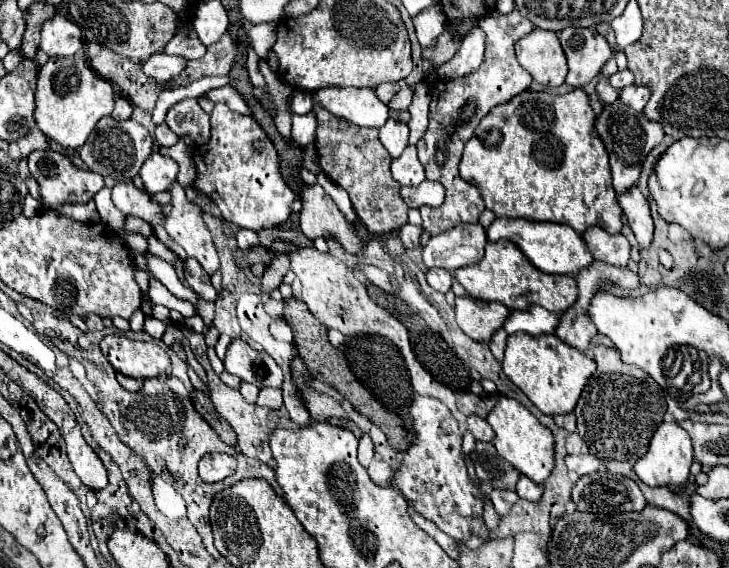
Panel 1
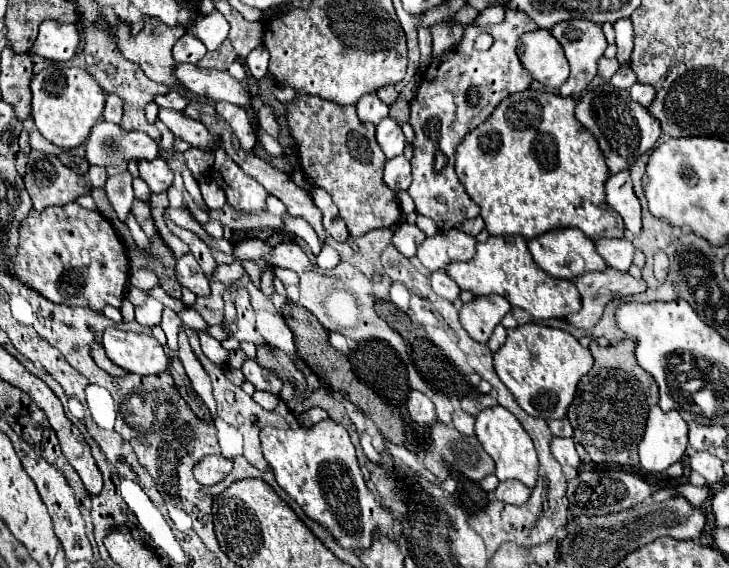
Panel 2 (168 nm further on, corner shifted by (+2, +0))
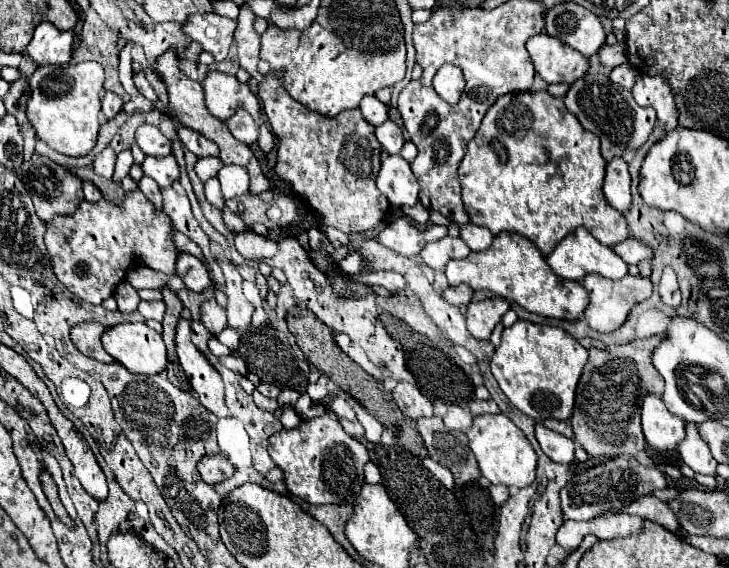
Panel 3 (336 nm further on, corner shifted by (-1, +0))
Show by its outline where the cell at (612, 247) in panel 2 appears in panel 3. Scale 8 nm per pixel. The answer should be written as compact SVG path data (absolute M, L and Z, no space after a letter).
M623 240L615 246L611 246L615 254L619 254L623 258L625 264L637 264L641 260L649 260L651 258L651 250L647 250L647 246L641 246L637 240Z

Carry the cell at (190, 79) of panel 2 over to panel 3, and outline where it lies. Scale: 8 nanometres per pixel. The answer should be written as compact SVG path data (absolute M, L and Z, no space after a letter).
M209 70L203 78L203 92L207 108L219 120L227 120L239 106L243 106L253 118L261 116L261 106L257 96L247 84L241 84L235 76Z

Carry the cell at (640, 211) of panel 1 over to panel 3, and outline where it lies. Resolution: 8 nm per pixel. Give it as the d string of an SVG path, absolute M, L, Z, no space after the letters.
M615 158L615 162L605 168L603 194L609 206L615 206L619 212L627 212L631 208L631 176L627 170L627 162L623 158Z

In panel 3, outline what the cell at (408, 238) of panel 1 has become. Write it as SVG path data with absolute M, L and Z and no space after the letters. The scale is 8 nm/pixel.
M397 218L383 232L379 232L377 240L401 256L417 256L425 244L437 241L447 234L448 230L444 226L421 228L411 224L407 218Z

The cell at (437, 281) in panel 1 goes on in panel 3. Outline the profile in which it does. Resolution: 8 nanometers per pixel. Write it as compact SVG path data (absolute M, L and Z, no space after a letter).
M459 284L459 286L449 286L449 288L443 290L443 298L445 298L449 304L455 304L455 306L459 306L459 304L469 304L469 302L471 302L471 296L473 296L473 290L471 290L469 286L463 286L463 284Z

